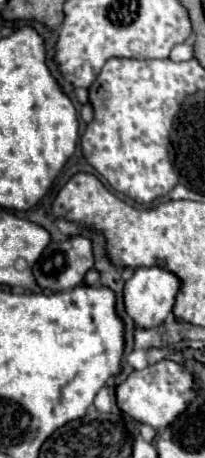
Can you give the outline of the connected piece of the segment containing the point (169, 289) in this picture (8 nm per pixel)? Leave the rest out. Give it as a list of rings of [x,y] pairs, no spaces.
[[[142,267],[136,269],[132,279],[124,285],[124,307],[126,313],[132,317],[136,329],[152,329],[164,323],[164,319],[172,313],[172,305],[176,293],[180,289],[180,279],[166,269],[160,267]]]

